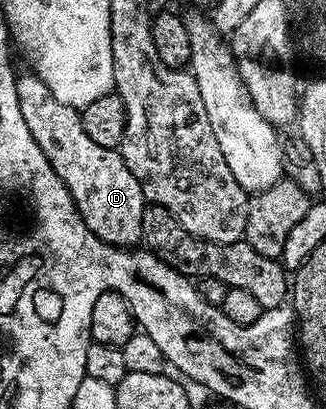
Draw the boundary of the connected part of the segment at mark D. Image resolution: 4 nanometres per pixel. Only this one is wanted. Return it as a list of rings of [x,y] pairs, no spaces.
[[[36,73],[16,77],[23,120],[56,175],[71,192],[81,219],[95,236],[118,248],[133,248],[141,242],[143,212],[147,205],[142,186],[127,168],[118,149],[102,148],[85,132],[80,111],[56,100]]]

